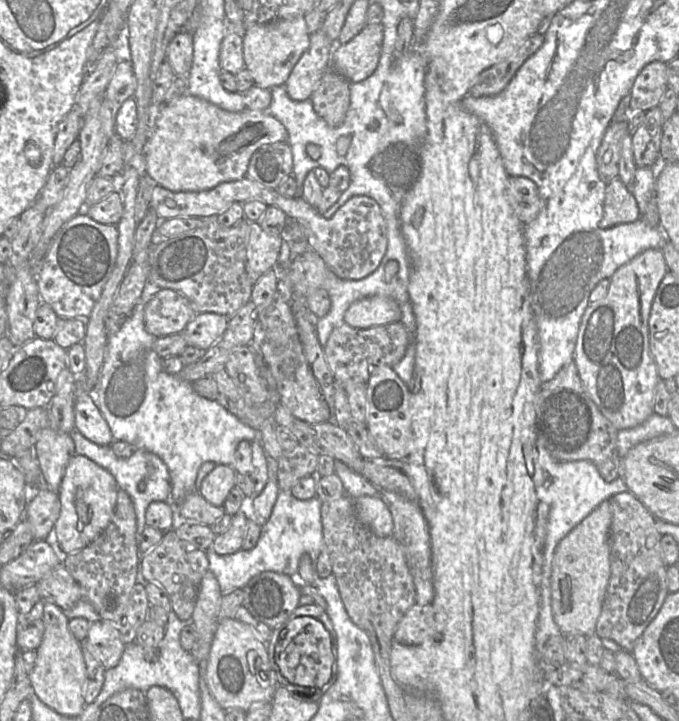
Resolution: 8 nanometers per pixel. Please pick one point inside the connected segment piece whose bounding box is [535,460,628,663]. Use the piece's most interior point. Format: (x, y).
(579, 489)

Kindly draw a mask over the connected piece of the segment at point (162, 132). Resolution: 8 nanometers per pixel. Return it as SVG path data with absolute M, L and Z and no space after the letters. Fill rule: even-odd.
M186 92L156 108L154 130L144 147L145 173L157 185L172 192L210 190L220 183L247 176L250 158L261 146L287 140L285 126L267 111L245 108L241 112L229 112Z

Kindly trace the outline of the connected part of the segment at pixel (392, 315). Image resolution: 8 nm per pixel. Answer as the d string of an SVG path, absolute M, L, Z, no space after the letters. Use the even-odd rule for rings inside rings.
M372 296L354 301L344 314L344 322L357 329L400 322L397 302L384 296Z

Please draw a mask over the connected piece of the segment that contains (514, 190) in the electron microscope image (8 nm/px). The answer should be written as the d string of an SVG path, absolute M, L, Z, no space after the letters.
M510 177L506 197L515 215L523 224L533 221L541 210L538 187L527 177Z

